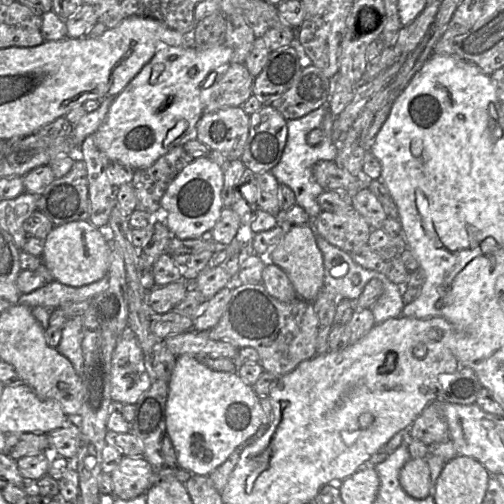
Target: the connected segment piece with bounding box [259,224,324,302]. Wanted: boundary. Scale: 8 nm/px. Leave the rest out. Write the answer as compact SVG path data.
M292 225L271 252L259 256L283 269L297 296L305 301L313 302L324 287L323 255L316 243L315 233L311 225Z

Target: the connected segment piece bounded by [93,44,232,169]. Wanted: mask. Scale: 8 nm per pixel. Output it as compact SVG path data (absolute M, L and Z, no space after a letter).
M225 44L207 49L161 46L152 59L113 99L108 113L93 134L97 148L111 162L132 169L151 166L186 136L195 138L198 121L222 71L231 63L232 50Z

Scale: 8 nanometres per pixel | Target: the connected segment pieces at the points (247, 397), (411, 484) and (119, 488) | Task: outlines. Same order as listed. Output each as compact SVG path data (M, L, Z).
M194 356L176 358L166 402L166 433L176 452L178 468L208 475L250 436L263 421L260 397L237 372L211 370Z
M410 458L399 473L402 489L411 497L423 499L430 493L431 477L426 459Z
M123 457L111 473L113 496L132 500L156 483L156 469L144 457Z

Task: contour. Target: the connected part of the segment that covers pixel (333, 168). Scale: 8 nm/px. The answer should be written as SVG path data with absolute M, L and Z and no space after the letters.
M322 160L313 166L313 176L324 190L343 189L352 196L368 188L371 178L367 175L352 175L339 167L335 161Z

